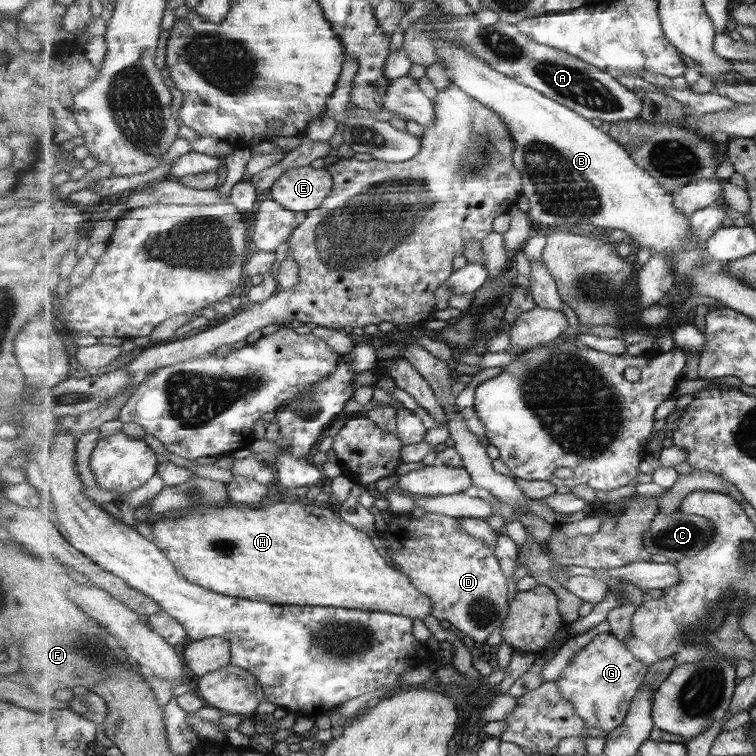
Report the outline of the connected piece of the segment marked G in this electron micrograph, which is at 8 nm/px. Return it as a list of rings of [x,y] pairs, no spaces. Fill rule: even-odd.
[[[612,633],[593,635],[593,639],[563,669],[563,675],[556,682],[561,696],[575,706],[587,728],[599,728],[603,733],[611,733],[626,721],[631,703],[645,682],[650,666],[643,659],[637,659],[627,643]]]

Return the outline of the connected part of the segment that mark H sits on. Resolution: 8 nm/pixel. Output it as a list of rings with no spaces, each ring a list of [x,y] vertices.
[[[295,500],[260,506],[231,504],[181,514],[183,516],[179,518],[159,520],[151,526],[155,544],[189,582],[212,592],[277,605],[343,606],[345,609],[390,611],[391,614],[407,615],[421,621],[433,614],[431,600],[414,586],[409,576],[399,572],[377,552],[369,534],[343,521],[342,516],[329,507],[321,508],[317,503],[305,506]]]

